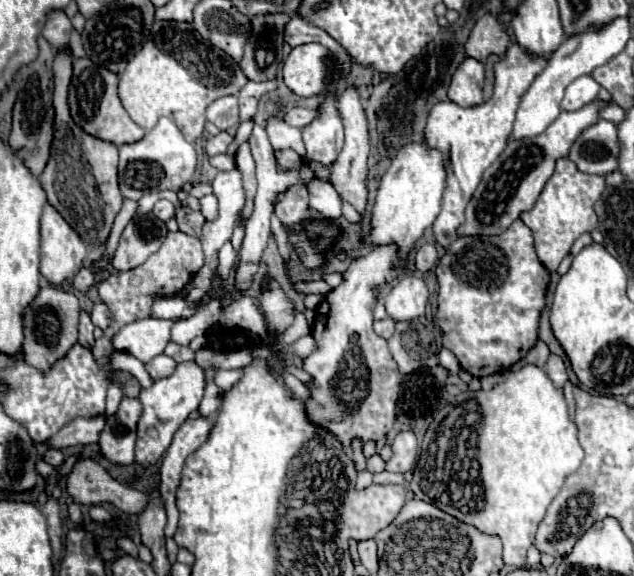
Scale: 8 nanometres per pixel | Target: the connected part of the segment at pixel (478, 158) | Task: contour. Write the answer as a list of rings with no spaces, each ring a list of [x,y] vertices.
[[[513,45],[507,49],[503,61],[495,63],[495,89],[493,97],[477,107],[459,107],[457,103],[445,101],[437,103],[427,117],[427,125],[423,131],[423,141],[427,147],[443,151],[447,163],[447,187],[443,191],[441,213],[433,223],[435,241],[441,247],[449,247],[457,239],[457,229],[463,225],[465,207],[483,177],[483,171],[501,155],[511,137],[511,127],[515,121],[515,111],[519,107],[519,99],[527,93],[527,87],[533,83],[535,75],[545,67],[545,59],[527,53],[523,47]]]

